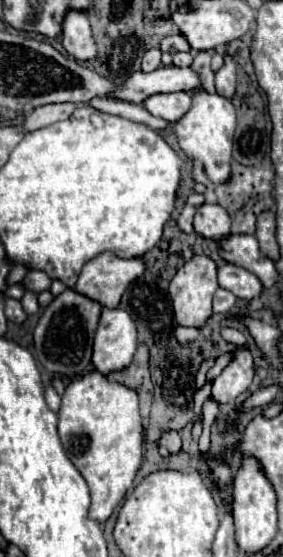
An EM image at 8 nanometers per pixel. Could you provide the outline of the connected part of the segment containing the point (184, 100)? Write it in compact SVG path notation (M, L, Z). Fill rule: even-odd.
M168 92L168 94L154 94L148 96L142 106L152 114L160 116L164 120L178 120L184 112L188 112L192 104L192 94L190 92Z

